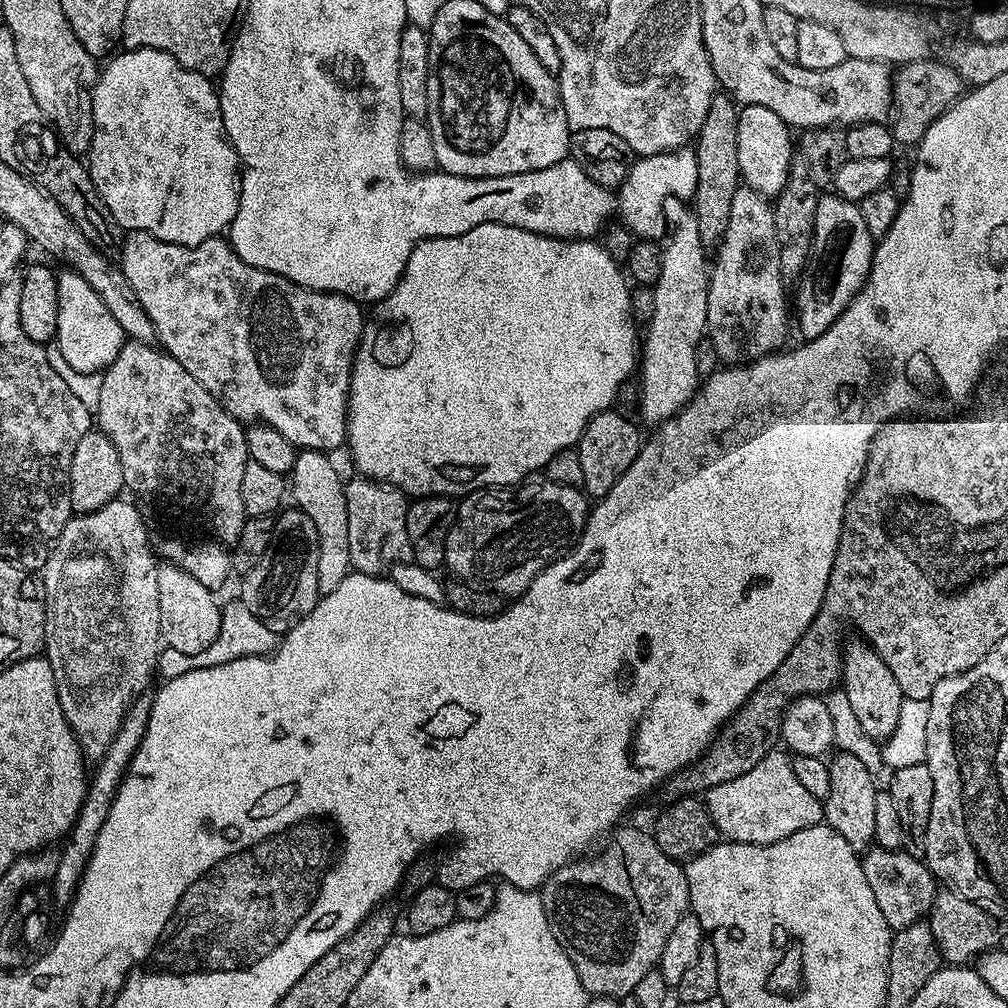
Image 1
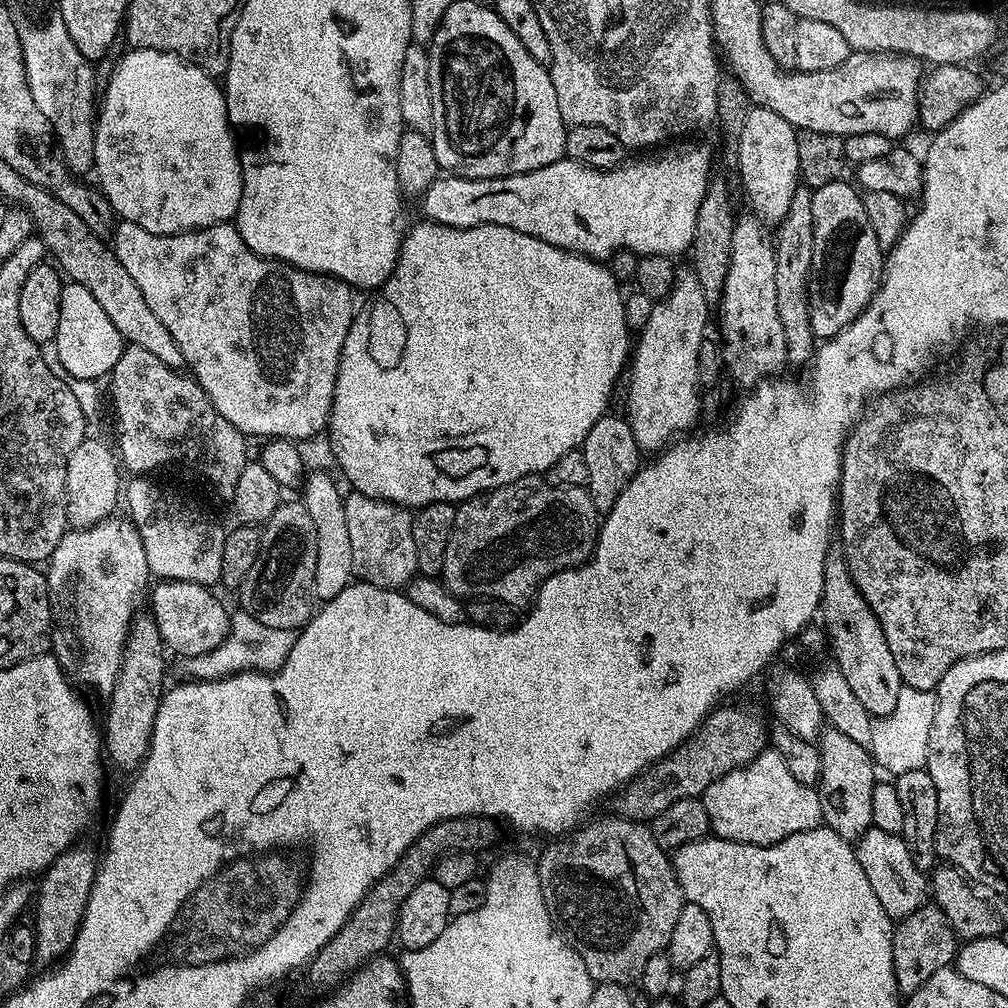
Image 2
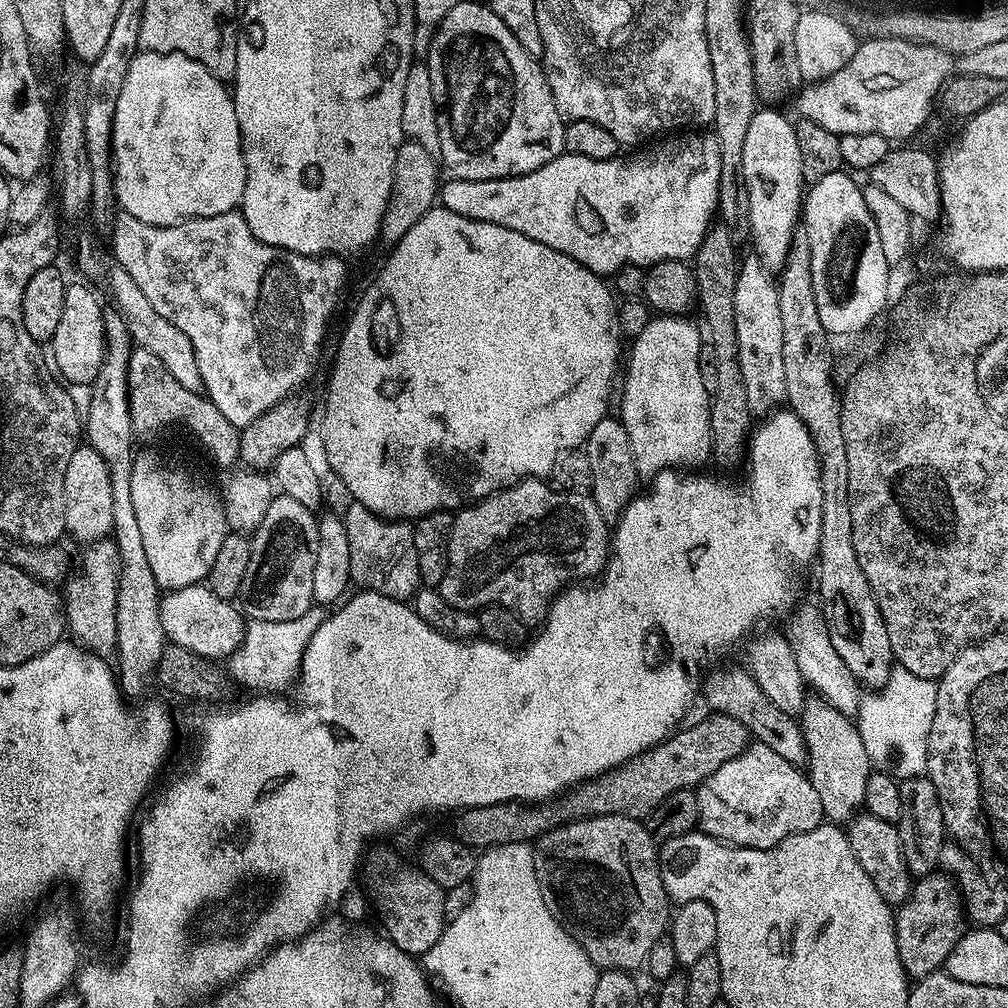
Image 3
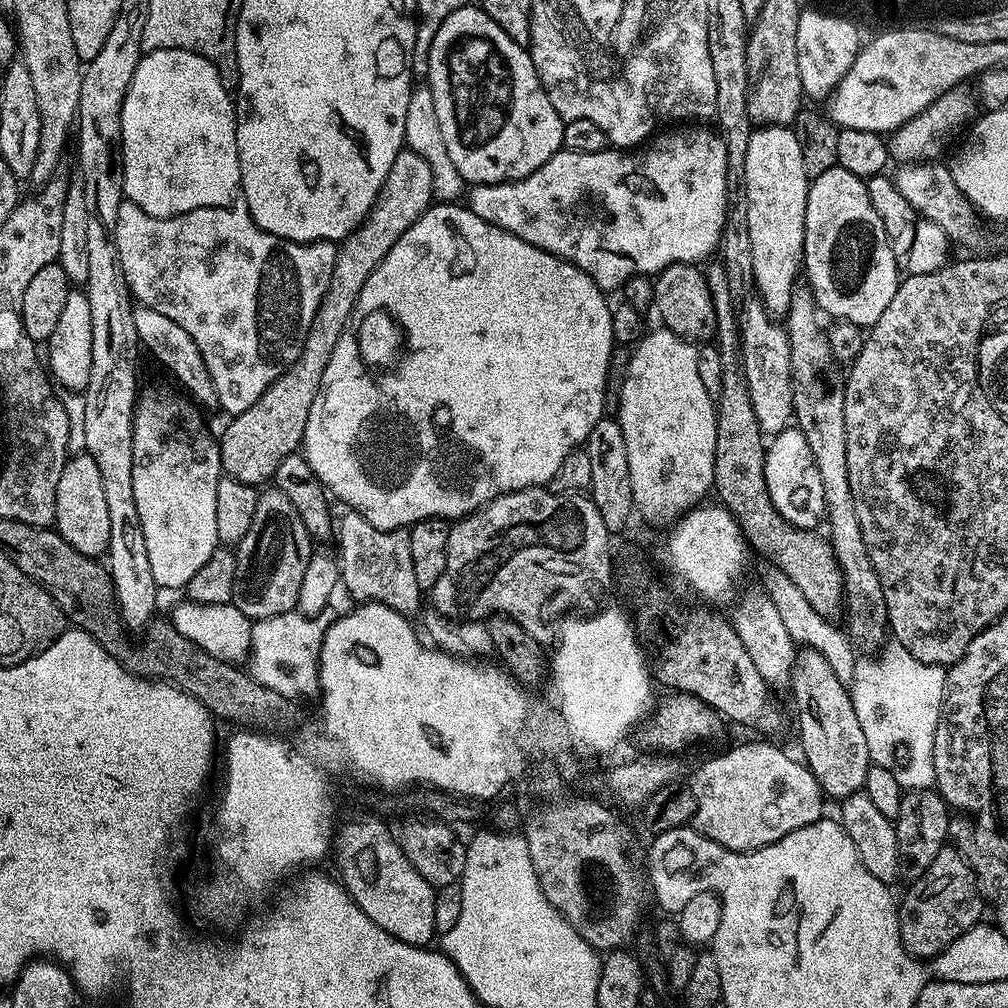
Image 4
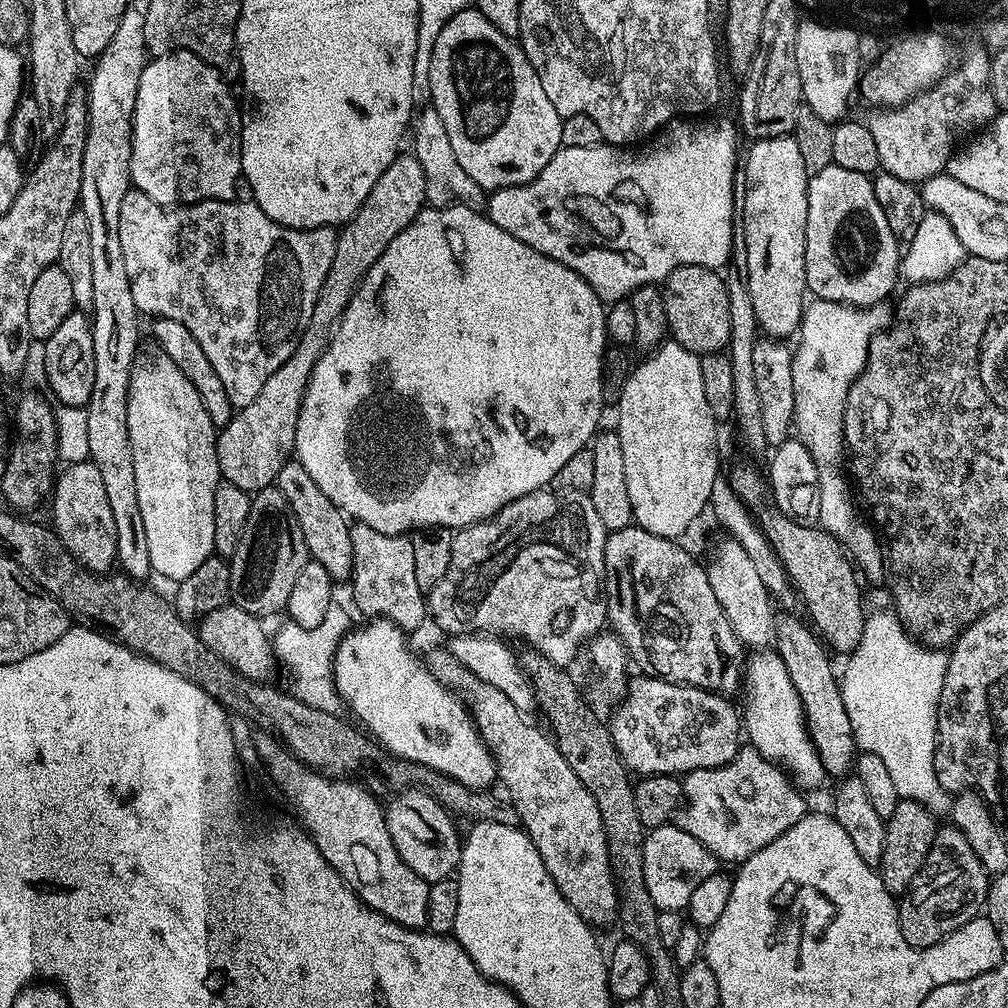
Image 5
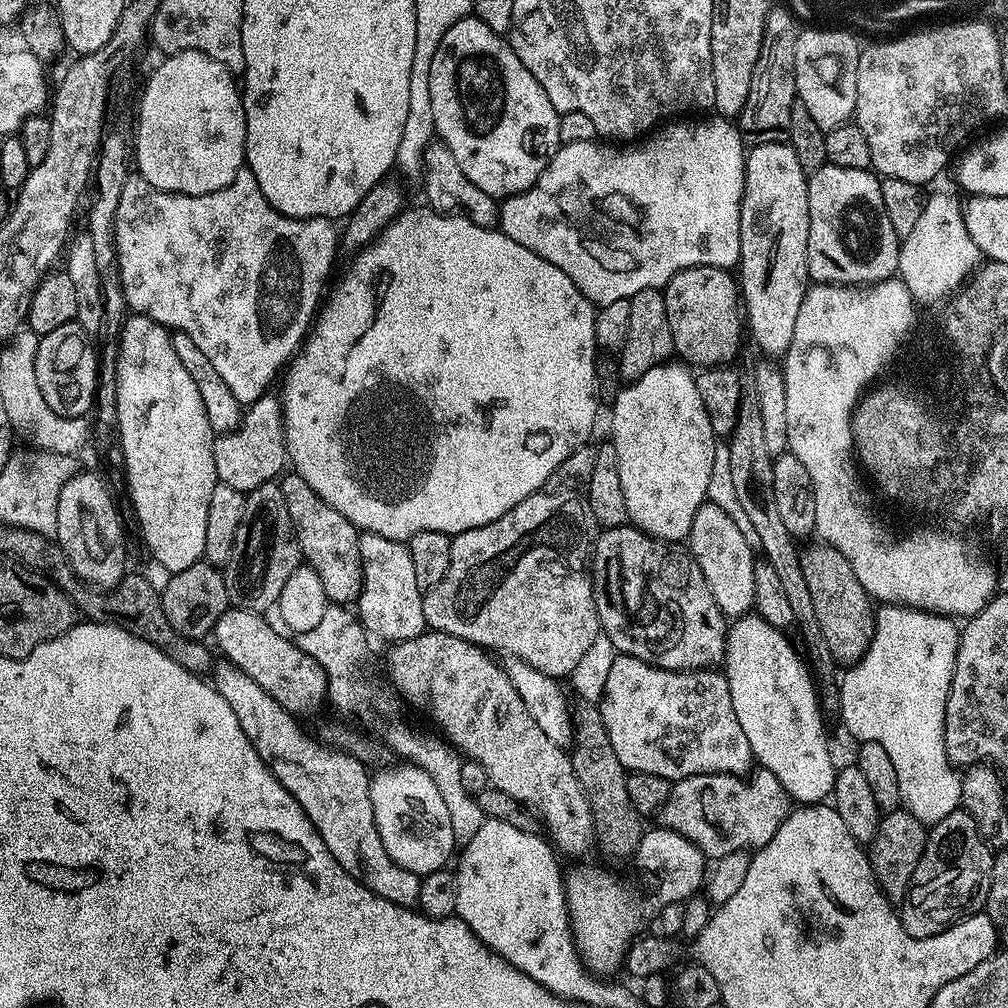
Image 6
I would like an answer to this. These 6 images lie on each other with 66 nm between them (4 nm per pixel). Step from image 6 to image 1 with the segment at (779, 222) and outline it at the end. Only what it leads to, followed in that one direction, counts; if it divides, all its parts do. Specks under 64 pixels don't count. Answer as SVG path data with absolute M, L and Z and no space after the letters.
M745 104L739 109L739 113L738 166L741 181L763 196L775 198L786 186L788 171L794 159L793 133L788 124L782 122L782 118L774 114L774 110L766 110L766 106Z

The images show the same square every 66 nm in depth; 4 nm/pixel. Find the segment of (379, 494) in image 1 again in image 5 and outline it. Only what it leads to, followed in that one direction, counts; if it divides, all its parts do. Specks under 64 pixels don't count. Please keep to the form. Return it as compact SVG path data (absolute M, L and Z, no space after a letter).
M353 523L350 546L354 550L352 600L364 618L389 620L405 630L418 627L424 616L426 620L426 593L418 590L414 578L414 546L407 535L378 534L370 526Z

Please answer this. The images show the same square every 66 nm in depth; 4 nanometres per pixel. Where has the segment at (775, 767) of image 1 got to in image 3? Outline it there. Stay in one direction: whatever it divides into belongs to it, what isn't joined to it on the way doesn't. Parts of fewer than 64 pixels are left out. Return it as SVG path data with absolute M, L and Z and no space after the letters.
M749 743L748 749L738 758L730 758L730 762L722 762L710 778L700 783L695 789L698 798L698 825L701 833L713 836L723 844L738 848L772 848L787 836L793 836L806 830L814 830L819 824L825 823L826 817L822 810L822 801L818 799L818 790L814 790L812 781L797 765L786 762L786 758L774 754L770 746Z

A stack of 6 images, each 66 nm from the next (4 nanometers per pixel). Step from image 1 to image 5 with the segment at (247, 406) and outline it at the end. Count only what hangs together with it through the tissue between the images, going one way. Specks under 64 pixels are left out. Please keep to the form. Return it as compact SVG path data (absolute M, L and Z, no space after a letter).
M130 190L126 198L122 198L122 210L118 213L118 238L122 238L122 255L126 258L126 274L130 277L130 294L134 294L136 308L148 318L173 320L182 322L194 338L198 338L198 346L202 346L206 358L210 358L210 366L222 378L222 386L226 386L226 398L230 398L233 409L250 406L254 398L258 398L258 390L266 383L266 378L294 354L296 343L306 330L306 322L310 322L310 314L314 314L314 302L318 302L318 290L322 290L322 281L330 270L330 262L334 262L334 246L338 235L335 227L287 228L262 214L255 200L251 198L233 198L230 200L200 200L197 204L183 206L165 206L146 198L146 194Z

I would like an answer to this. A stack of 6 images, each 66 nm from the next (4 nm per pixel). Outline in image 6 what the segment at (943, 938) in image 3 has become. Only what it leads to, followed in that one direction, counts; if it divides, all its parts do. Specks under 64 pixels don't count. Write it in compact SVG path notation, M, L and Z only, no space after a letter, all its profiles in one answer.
M951 812L942 818L942 822L931 825L924 853L912 875L912 885L898 908L899 924L906 934L914 938L930 938L944 932L957 920L981 911L988 902L993 859L993 849L968 812Z

